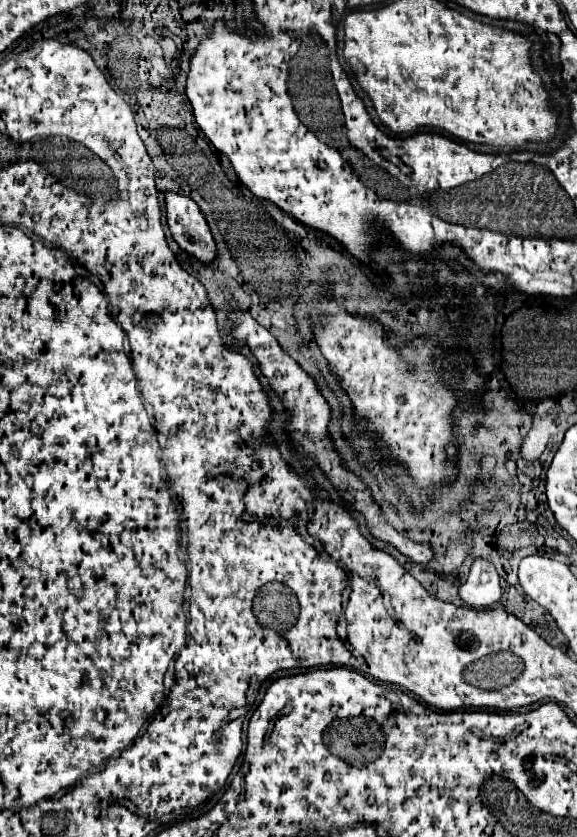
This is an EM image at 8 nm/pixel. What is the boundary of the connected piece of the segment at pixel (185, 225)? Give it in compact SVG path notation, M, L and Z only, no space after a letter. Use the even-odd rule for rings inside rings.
M165 192L167 226L181 250L193 254L201 262L215 258L215 240L199 206L183 194Z

